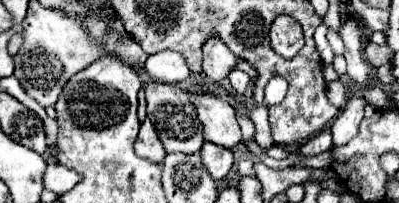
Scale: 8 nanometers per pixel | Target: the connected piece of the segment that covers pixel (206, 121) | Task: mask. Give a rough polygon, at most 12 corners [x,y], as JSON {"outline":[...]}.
{"outline":[[192,96],[204,140],[242,142],[234,108],[216,96]]}

